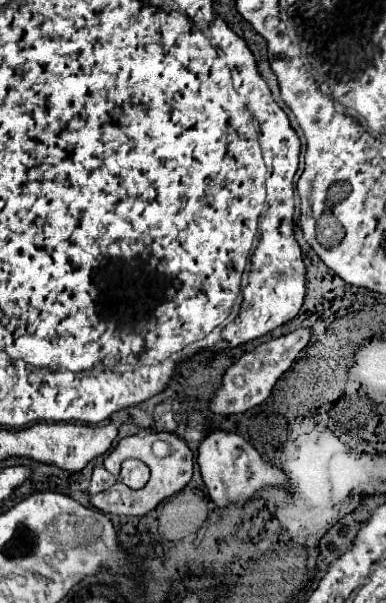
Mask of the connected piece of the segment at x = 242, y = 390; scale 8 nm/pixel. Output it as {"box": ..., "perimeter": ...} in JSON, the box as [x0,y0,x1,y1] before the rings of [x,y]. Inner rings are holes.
{"box":[210,326,314,414],"perimeter":[[[312,326],[298,328],[282,338],[274,338],[266,344],[260,344],[256,350],[244,354],[234,366],[230,366],[226,370],[224,380],[222,380],[222,388],[214,394],[210,410],[216,414],[238,414],[238,412],[246,412],[248,408],[262,404],[270,396],[276,380],[290,368],[290,364],[294,362],[298,352],[310,342],[312,334],[314,334]]]}

